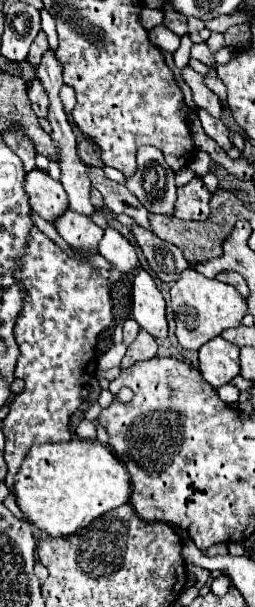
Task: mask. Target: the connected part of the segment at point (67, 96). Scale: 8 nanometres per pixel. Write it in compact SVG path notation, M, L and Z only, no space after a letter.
M63 84L63 86L61 86L61 92L59 92L59 98L61 98L61 102L63 102L65 112L69 114L69 112L73 110L73 106L75 106L75 90L69 88L69 84Z

